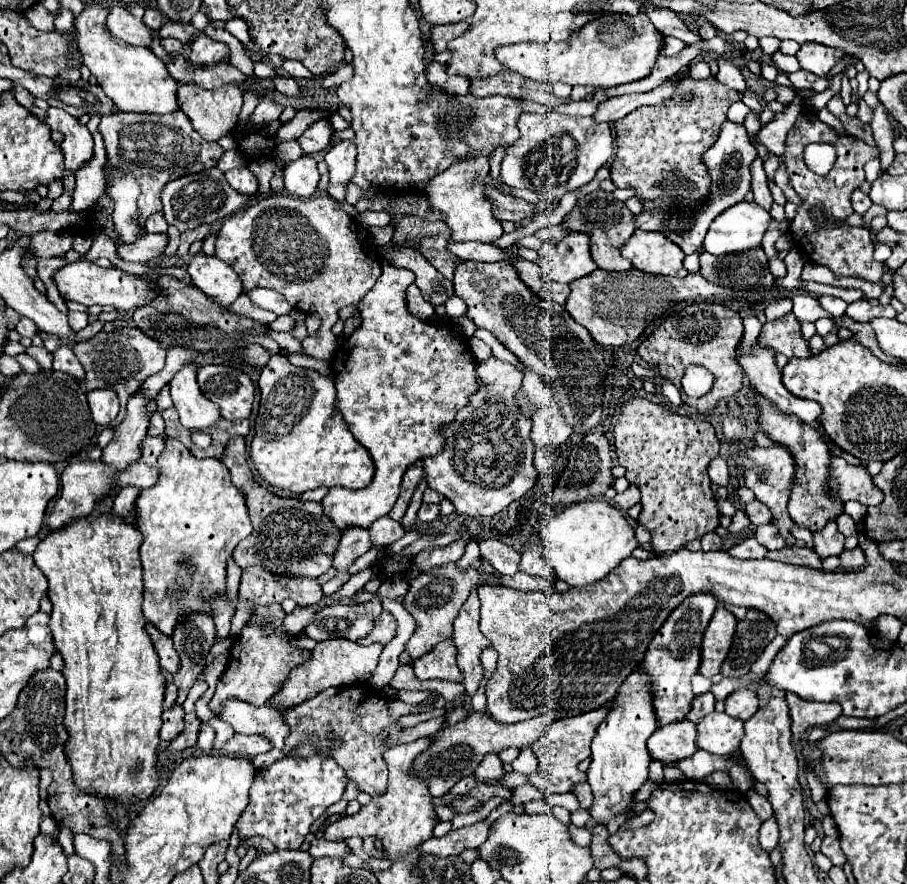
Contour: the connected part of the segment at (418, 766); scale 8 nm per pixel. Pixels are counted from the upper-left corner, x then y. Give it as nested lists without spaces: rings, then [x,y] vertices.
[[[473,712],[467,720],[461,720],[453,726],[445,726],[437,734],[429,736],[431,738],[429,748],[421,756],[417,756],[417,760],[413,760],[413,766],[409,772],[415,778],[425,780],[425,784],[429,786],[429,792],[433,796],[441,796],[441,794],[449,792],[461,778],[471,776],[485,754],[501,752],[503,748],[509,748],[509,746],[527,748],[541,734],[545,734],[545,730],[551,722],[553,722],[551,716],[537,716],[537,718],[531,718],[525,722],[517,722],[517,724],[499,724],[487,714]]]

